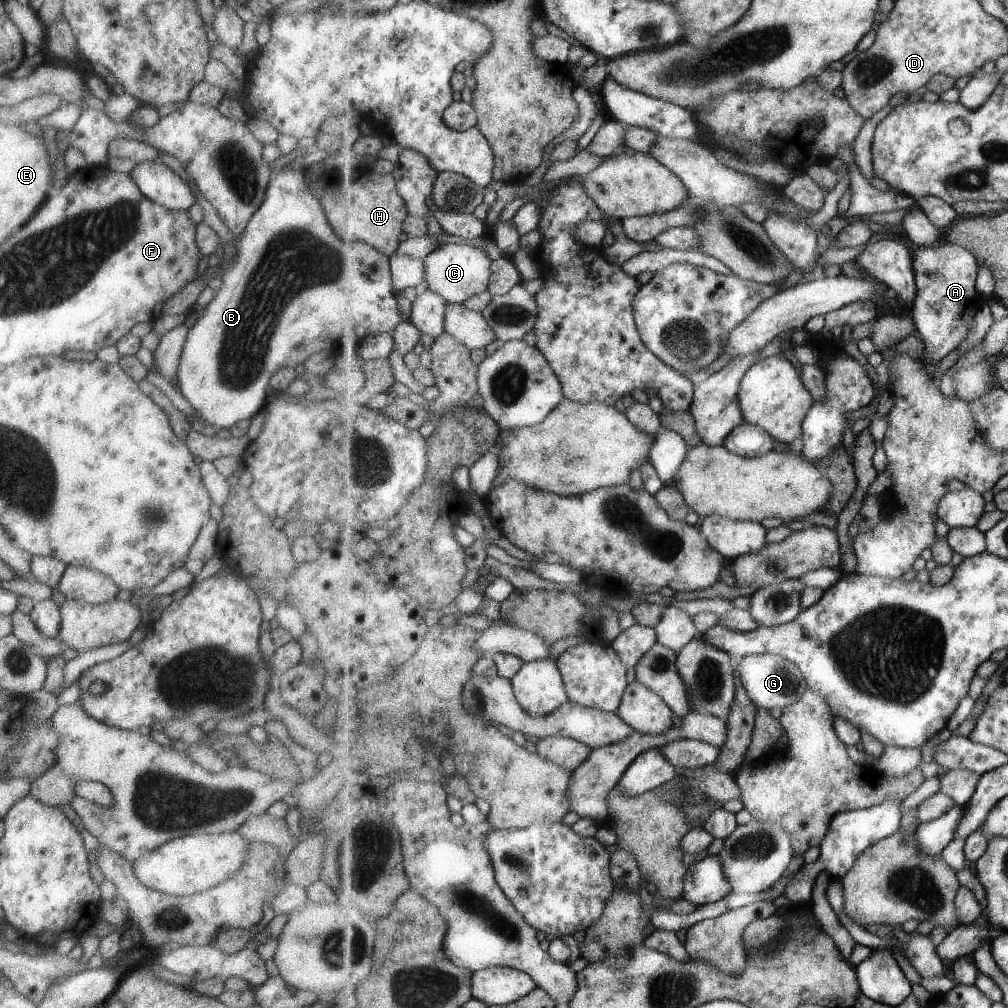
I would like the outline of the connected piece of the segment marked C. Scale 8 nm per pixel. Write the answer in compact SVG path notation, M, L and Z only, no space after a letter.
M467 244L438 245L424 260L426 267L425 287L453 304L465 303L467 300L489 290L495 262L481 248L467 246Z

